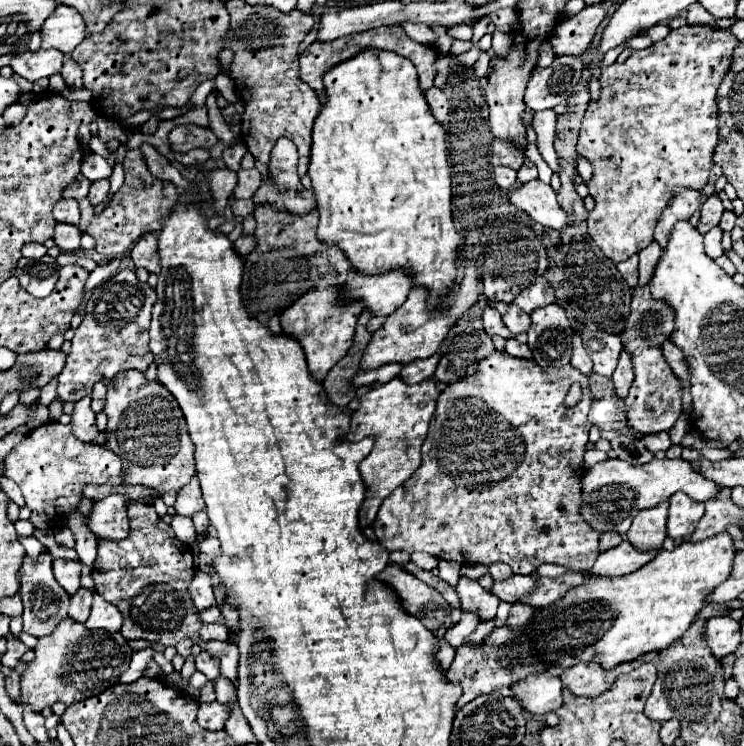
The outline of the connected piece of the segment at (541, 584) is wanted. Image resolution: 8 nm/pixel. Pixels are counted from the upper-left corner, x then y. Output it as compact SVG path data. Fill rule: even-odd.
M568 571L556 579L550 579L550 577L540 577L538 579L538 587L534 593L526 595L522 599L522 603L528 603L530 607L534 605L534 609L538 607L546 607L558 599L562 599L562 595L566 595L566 591L578 587L584 583L584 573L580 571Z

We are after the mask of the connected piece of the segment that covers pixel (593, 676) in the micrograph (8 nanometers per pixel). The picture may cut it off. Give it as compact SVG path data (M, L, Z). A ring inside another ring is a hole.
M590 661L590 663L578 663L574 667L568 667L566 671L562 671L560 679L562 685L572 691L574 695L584 695L584 697L596 697L602 691L606 691L610 687L610 683L630 671L634 667L634 663L622 663L610 671L604 671L602 667L598 667L598 663Z

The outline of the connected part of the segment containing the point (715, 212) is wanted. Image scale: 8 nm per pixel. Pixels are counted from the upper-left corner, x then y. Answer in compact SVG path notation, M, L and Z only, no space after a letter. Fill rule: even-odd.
M710 195L710 197L702 203L700 211L702 211L702 217L700 217L700 223L698 223L698 231L700 231L700 233L706 233L706 231L712 229L714 225L718 225L718 221L720 221L720 217L722 217L722 211L724 211L724 205L722 205L722 201L720 201L718 195Z

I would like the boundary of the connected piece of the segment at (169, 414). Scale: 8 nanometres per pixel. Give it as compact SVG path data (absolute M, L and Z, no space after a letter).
M120 371L114 375L114 379L108 383L108 397L104 413L108 415L108 427L106 427L106 447L114 451L124 463L124 483L138 483L156 489L160 495L164 495L170 489L182 489L196 473L194 469L194 445L186 431L186 421L182 415L182 409L178 407L174 395L162 387L158 381L148 381L142 371Z

